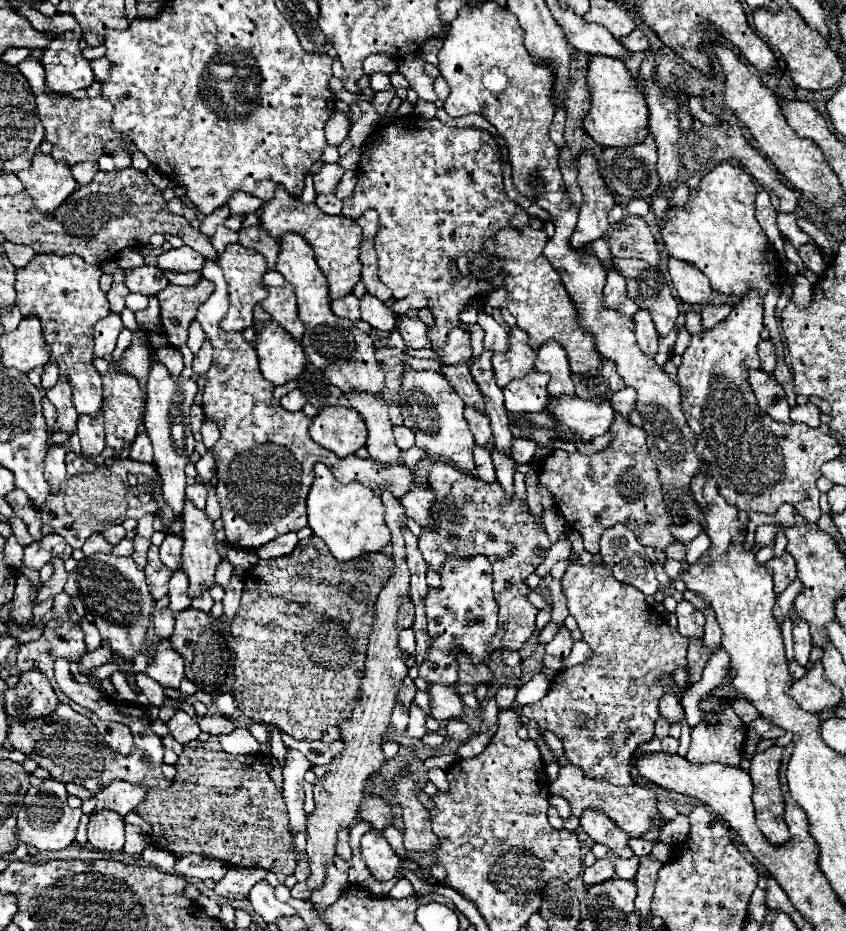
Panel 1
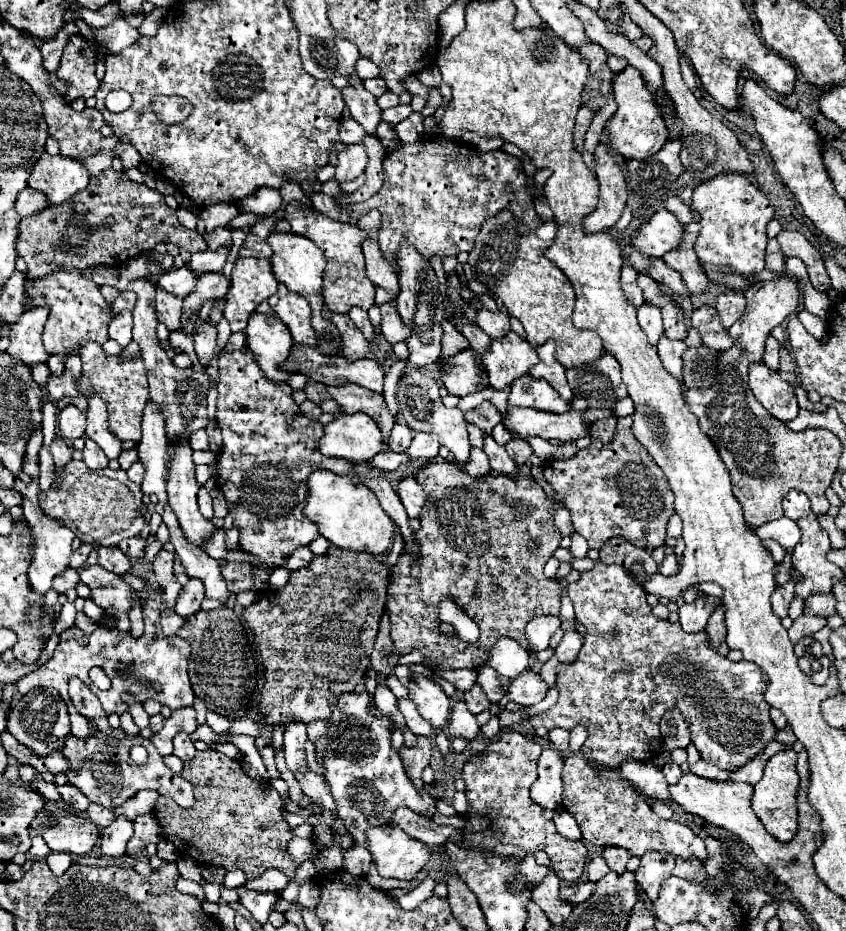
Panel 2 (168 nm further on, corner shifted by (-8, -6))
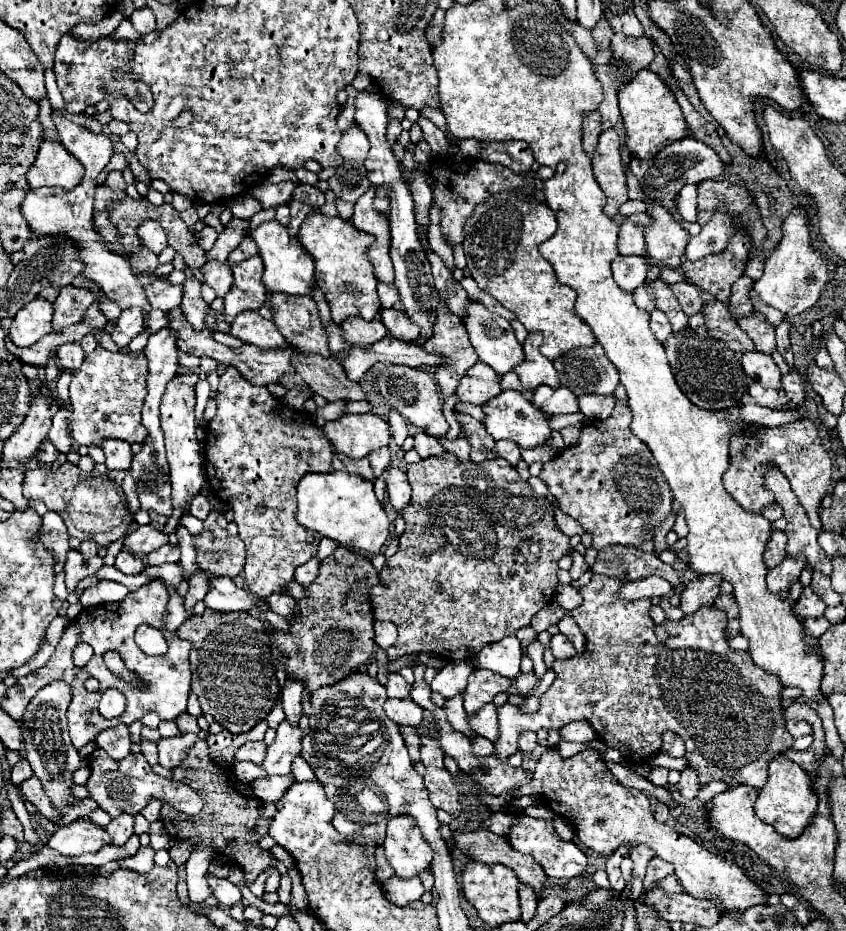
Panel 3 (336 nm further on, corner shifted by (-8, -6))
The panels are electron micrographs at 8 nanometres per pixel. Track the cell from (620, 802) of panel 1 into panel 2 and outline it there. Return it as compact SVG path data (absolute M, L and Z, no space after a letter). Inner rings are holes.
M580 752L568 754L562 768L564 791L562 807L570 812L580 830L582 838L604 848L604 846L622 846L628 848L634 856L644 856L646 852L670 852L682 858L706 858L706 848L702 838L698 838L686 824L674 820L662 820L650 808L634 786L620 778L616 770L596 770Z

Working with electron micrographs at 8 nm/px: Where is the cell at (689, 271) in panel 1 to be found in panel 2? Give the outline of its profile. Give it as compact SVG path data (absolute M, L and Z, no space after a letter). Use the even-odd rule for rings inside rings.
M690 222L686 224L686 240L684 240L684 246L664 254L664 262L674 268L676 272L680 272L686 288L688 288L688 294L690 296L696 296L696 294L704 294L708 288L710 288L710 280L708 276L704 274L700 262L698 262L698 256L696 252L692 250L692 238L698 234L698 224L696 222Z

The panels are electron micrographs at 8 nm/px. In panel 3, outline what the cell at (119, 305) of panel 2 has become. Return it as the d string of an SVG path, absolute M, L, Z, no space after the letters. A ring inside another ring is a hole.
M104 298L104 300L96 300L98 302L98 308L100 308L100 312L108 318L108 320L114 320L114 318L118 318L120 316L120 308L114 304L114 302L110 302L108 298Z

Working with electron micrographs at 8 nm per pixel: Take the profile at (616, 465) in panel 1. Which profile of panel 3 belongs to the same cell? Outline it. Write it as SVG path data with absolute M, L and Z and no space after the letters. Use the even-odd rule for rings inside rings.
M618 400L606 420L594 420L586 424L580 430L580 440L550 462L546 462L538 476L548 486L550 494L558 500L560 510L564 514L570 514L570 518L574 518L586 532L592 534L594 550L602 550L608 544L638 546L644 540L652 540L652 526L660 524L668 516L672 506L670 486L660 472L656 458L652 458L652 452L632 434L630 422L632 414L628 410L628 400Z

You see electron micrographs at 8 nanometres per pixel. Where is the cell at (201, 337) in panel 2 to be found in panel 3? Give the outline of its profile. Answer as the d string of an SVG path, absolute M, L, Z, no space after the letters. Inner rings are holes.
M186 278L184 284L182 284L182 304L180 304L180 310L186 316L186 320L192 324L194 330L206 328L204 316L206 316L206 310L210 308L202 300L202 296L200 296L200 286L202 284L196 278Z

